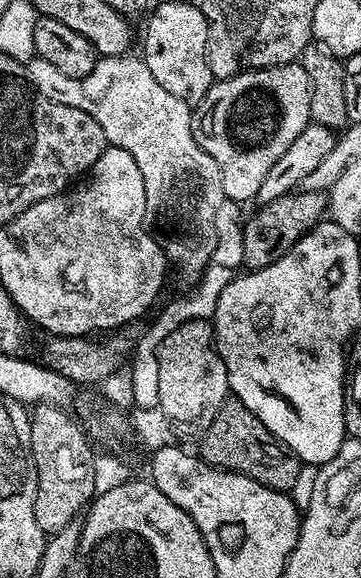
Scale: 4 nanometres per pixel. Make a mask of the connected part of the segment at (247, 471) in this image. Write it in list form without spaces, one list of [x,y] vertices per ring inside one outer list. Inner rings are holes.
[[[233,398],[225,400],[216,418],[212,418],[212,426],[208,426],[208,430],[200,437],[201,444],[201,459],[225,472],[239,472],[277,492],[290,494],[299,487],[296,476],[304,469],[302,461],[289,448],[278,443],[264,422],[260,422],[260,418],[256,418],[256,414],[252,414],[244,402]]]

